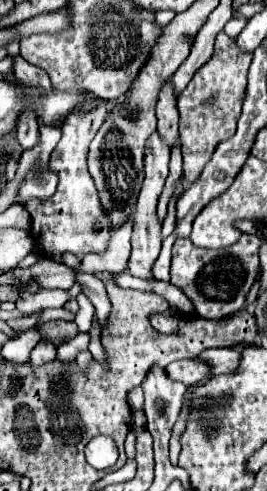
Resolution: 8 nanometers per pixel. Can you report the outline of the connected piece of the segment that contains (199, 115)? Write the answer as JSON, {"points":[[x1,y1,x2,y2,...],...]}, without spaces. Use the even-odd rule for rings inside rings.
{"points":[[221,31,215,39,213,56,193,74,187,88,179,94,179,134,185,184,191,184,199,176,199,172,211,158,215,146,235,134,243,98,247,92,249,64,251,54,239,52,235,39,227,37,225,32]]}

